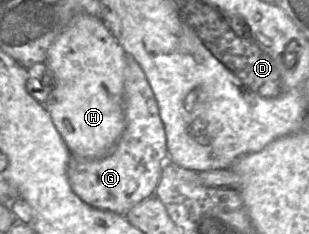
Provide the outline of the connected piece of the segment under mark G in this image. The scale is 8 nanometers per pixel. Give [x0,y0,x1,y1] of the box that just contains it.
[67,54,168,215]

